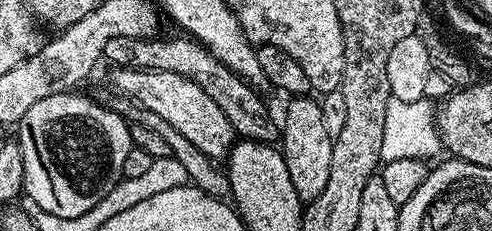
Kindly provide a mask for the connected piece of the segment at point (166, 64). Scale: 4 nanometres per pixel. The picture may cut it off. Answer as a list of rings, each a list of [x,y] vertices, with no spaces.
[[[121,37],[112,39],[104,50],[104,59],[112,62],[112,65],[121,67],[135,67],[142,71],[165,71],[166,73],[178,73],[178,77],[186,77],[186,81],[194,81],[206,97],[211,97],[218,109],[226,113],[233,132],[240,139],[253,139],[256,143],[275,144],[278,139],[278,123],[272,120],[266,104],[260,100],[261,92],[246,80],[235,75],[225,63],[218,61],[211,51],[203,43],[197,42],[192,37],[180,37],[184,39],[131,39]]]

